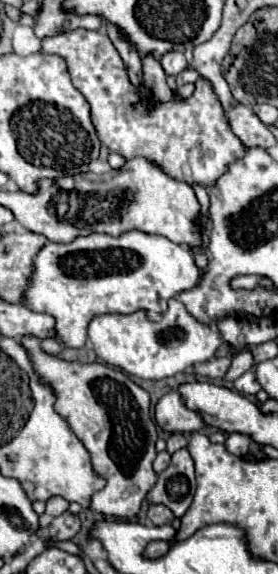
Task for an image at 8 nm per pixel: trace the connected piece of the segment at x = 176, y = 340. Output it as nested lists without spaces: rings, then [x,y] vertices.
[[[171,298],[171,304],[167,306],[167,312],[161,314],[159,322],[149,320],[143,310],[133,314],[95,316],[89,322],[87,336],[101,360],[145,380],[161,380],[185,372],[189,366],[209,360],[223,342],[217,330],[195,320],[177,298]]]

